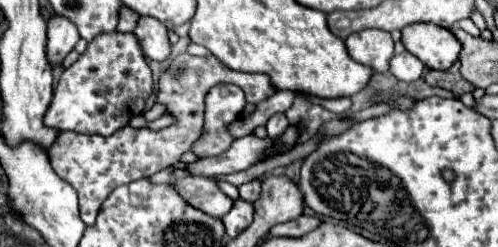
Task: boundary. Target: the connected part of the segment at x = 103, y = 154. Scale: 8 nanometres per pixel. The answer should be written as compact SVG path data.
M180 54L172 58L168 70L162 74L158 84L158 102L168 106L168 112L176 116L176 124L164 130L148 130L148 128L132 128L124 126L116 130L112 136L98 136L98 134L72 134L62 132L52 146L50 162L54 172L66 180L78 192L80 200L80 218L86 226L92 226L102 202L108 194L126 184L140 178L150 178L152 174L164 170L166 166L178 164L182 154L186 154L192 144L198 140L202 124L204 124L204 96L216 84L236 84L244 90L246 102L258 104L274 94L268 78L264 74L244 74L226 68L214 56L190 56Z

